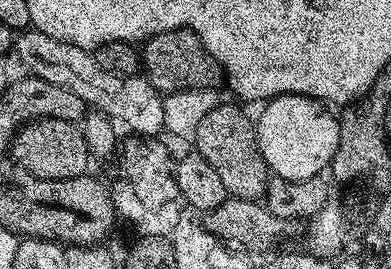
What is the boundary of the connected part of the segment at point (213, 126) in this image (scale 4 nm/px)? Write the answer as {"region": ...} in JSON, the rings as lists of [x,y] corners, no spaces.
{"region":[[[220,104],[201,120],[193,135],[194,149],[221,176],[228,195],[232,198],[259,200],[266,195],[269,171],[255,138],[255,122],[243,110]]]}

